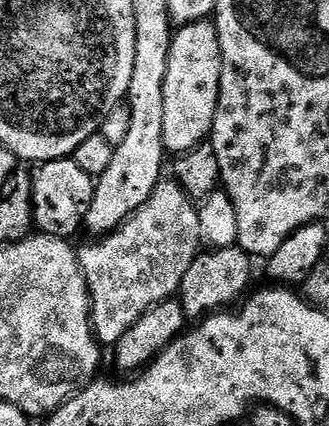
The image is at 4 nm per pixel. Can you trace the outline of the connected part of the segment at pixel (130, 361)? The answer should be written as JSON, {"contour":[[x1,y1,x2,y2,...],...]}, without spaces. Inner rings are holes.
{"contour":[[238,244,200,251,193,259,189,271,185,271,185,279,181,279,177,299,162,301,145,311,145,315,141,315,141,319,137,319,137,323,133,323,133,327,129,327,129,331,125,331,125,335,121,335,119,342,113,346,116,367,124,369,127,375,146,369,160,351,169,347,169,343,176,341,179,334,188,328,187,313,194,319,202,319,234,306,251,285,251,264,251,254,240,249]]}

